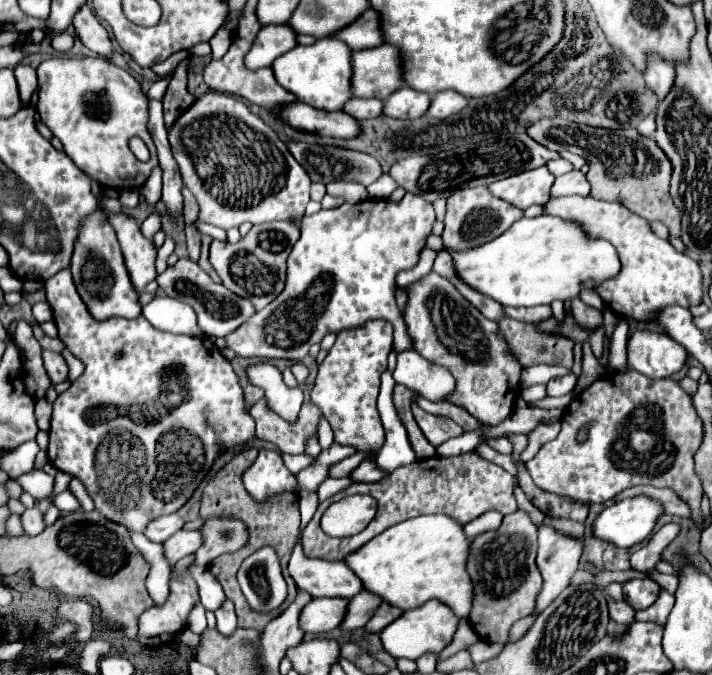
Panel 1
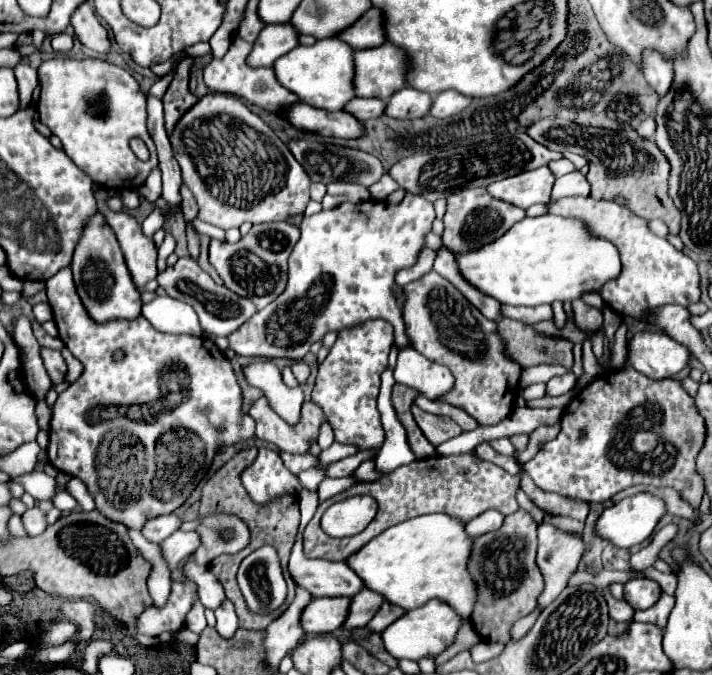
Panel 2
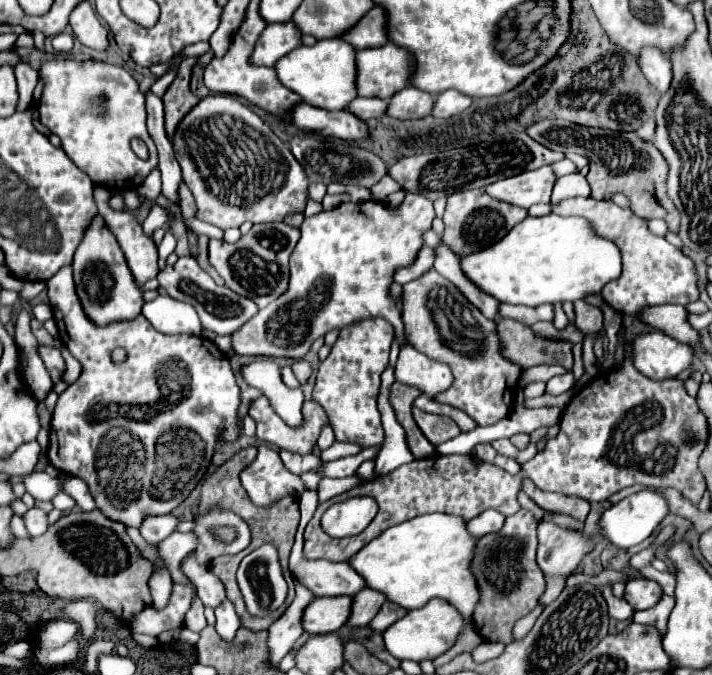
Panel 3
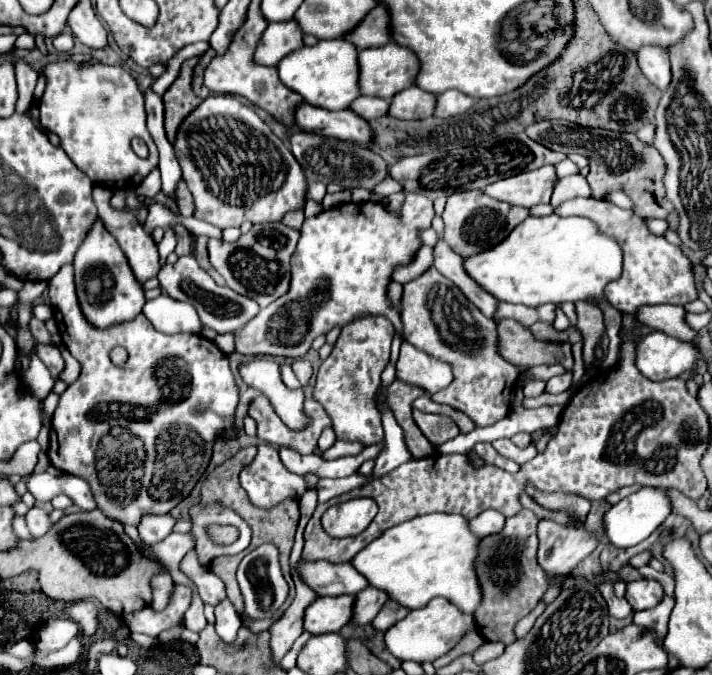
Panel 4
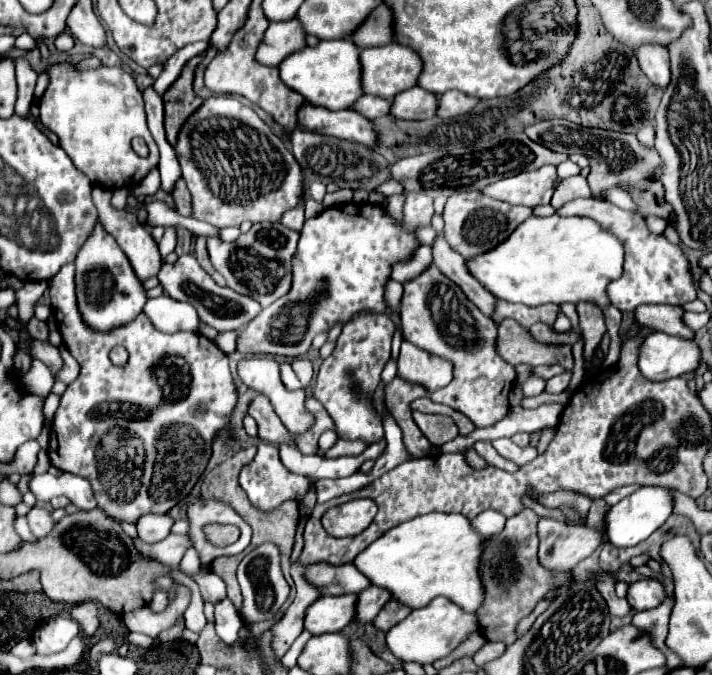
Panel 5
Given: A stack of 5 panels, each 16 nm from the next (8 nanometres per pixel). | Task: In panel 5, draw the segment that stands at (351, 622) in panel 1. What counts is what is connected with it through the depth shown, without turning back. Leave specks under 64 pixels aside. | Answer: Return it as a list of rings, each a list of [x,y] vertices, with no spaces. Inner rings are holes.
[[[366,588],[364,592],[358,594],[356,600],[356,614],[354,614],[354,622],[360,624],[368,624],[376,618],[376,614],[380,612],[380,608],[390,600],[388,592],[384,592],[382,588]]]

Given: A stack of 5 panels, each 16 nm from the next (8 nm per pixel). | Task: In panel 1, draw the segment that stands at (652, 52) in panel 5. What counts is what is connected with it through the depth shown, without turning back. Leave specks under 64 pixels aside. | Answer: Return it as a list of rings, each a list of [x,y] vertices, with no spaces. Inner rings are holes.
[[[652,56],[648,72],[644,74],[644,80],[646,80],[648,88],[656,94],[656,98],[660,102],[672,90],[674,80],[676,80],[676,70],[674,70],[674,66],[664,64],[662,60],[656,60],[656,56]]]

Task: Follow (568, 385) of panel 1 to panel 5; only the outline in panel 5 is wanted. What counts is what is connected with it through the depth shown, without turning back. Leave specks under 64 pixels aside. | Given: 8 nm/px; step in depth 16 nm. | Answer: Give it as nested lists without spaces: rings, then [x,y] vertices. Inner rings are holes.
[[[562,372],[562,374],[554,376],[554,378],[550,378],[546,382],[546,392],[550,392],[550,394],[564,392],[570,386],[570,378],[572,378],[572,372]]]

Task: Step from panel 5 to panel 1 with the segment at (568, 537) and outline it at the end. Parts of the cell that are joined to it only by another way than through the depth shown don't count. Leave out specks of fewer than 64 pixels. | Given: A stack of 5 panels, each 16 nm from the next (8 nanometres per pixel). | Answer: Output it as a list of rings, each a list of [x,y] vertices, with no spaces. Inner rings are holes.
[[[542,526],[538,530],[538,540],[540,546],[536,564],[542,574],[544,586],[536,596],[534,614],[544,612],[544,608],[548,608],[556,600],[556,596],[570,584],[584,550],[578,540],[562,536],[548,526]]]

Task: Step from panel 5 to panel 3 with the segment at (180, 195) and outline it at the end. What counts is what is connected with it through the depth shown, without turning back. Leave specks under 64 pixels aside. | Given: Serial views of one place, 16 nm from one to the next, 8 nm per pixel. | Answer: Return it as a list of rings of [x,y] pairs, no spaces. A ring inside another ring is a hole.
[[[182,182],[180,184],[180,212],[184,218],[194,218],[196,216],[196,202],[188,186]]]

